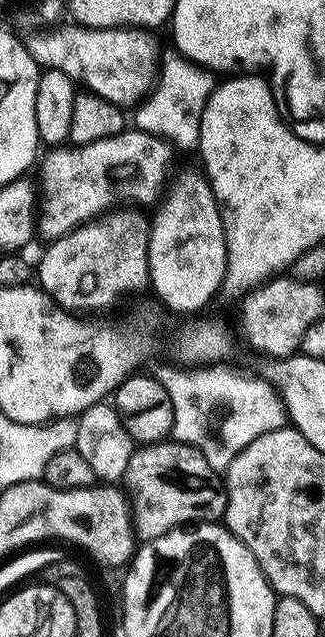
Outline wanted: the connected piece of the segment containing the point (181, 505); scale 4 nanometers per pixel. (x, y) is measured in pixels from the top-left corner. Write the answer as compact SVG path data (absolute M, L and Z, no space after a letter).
M164 440L140 445L129 460L126 482L135 532L143 540L188 524L218 523L227 507L227 488L220 471L213 469L199 452L183 442Z

